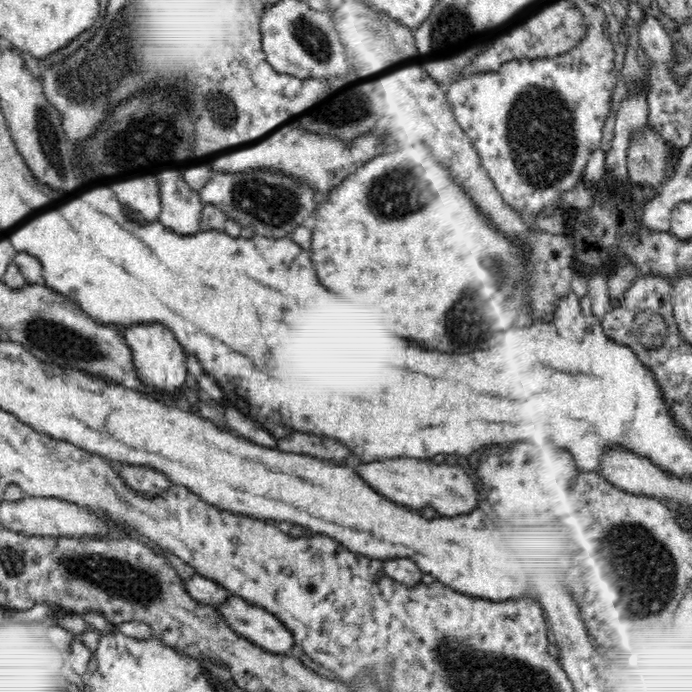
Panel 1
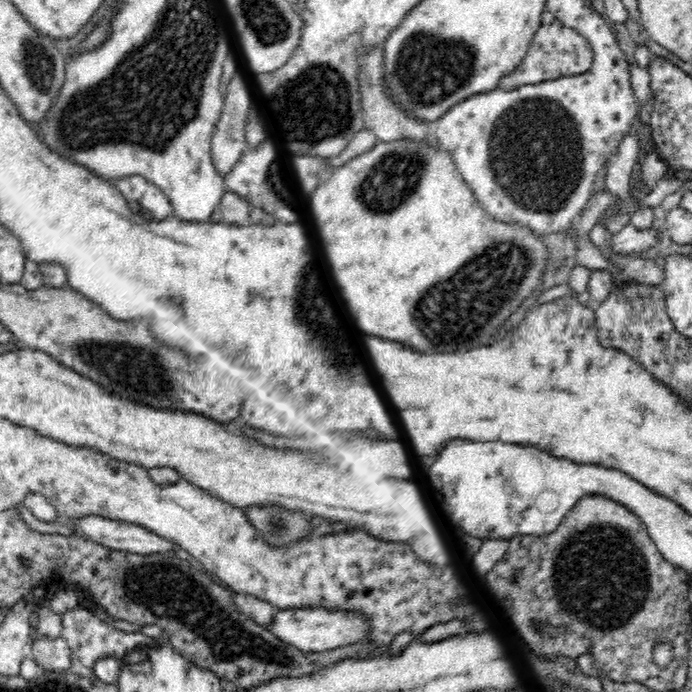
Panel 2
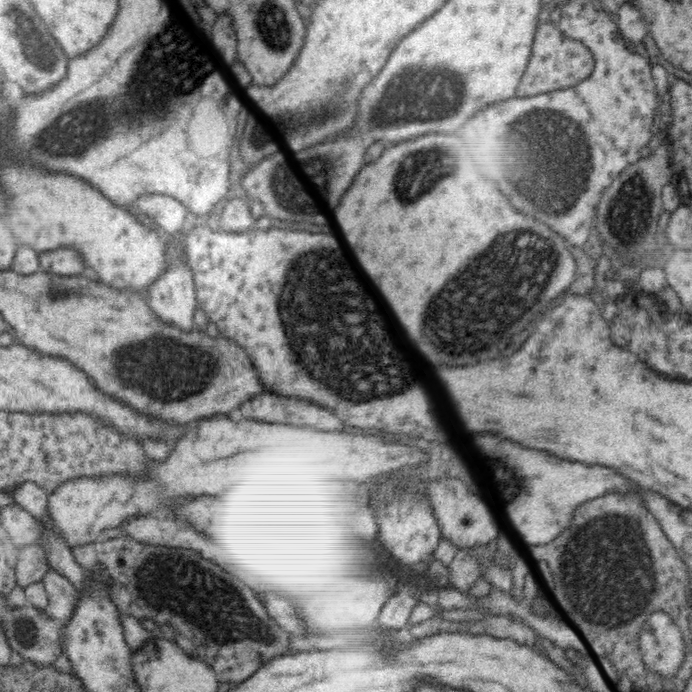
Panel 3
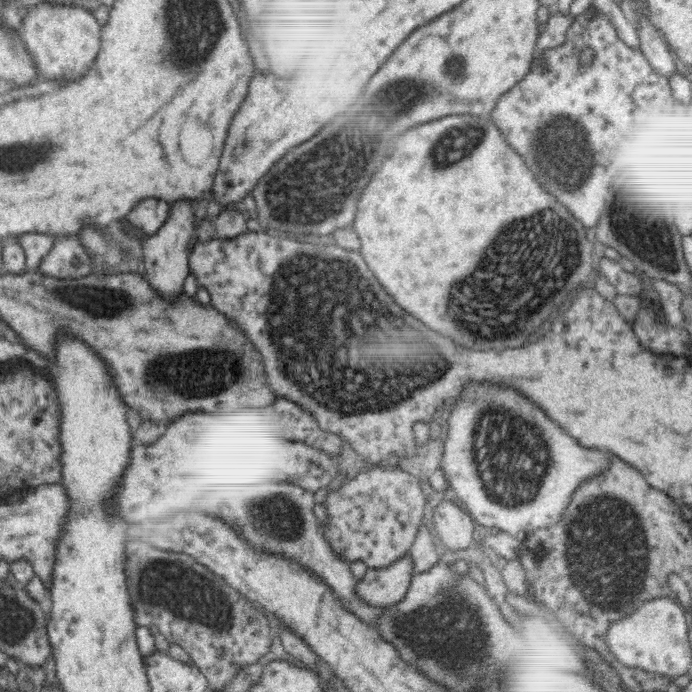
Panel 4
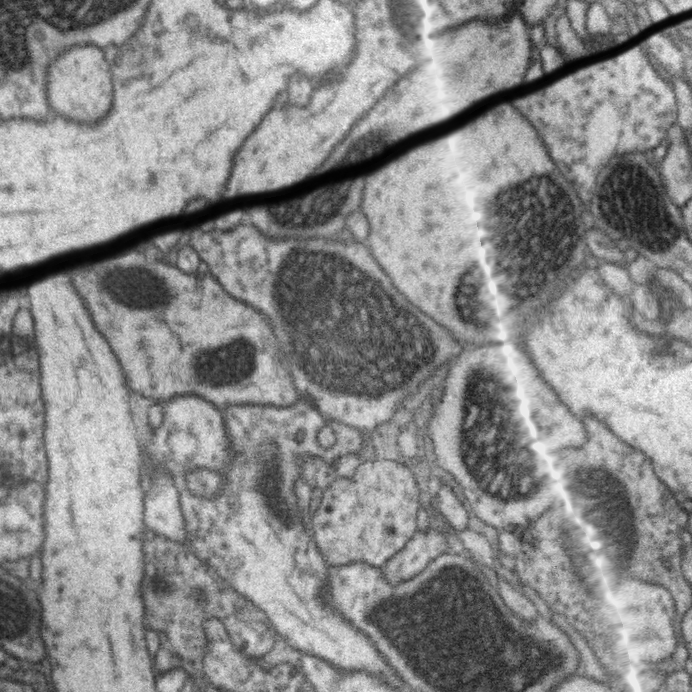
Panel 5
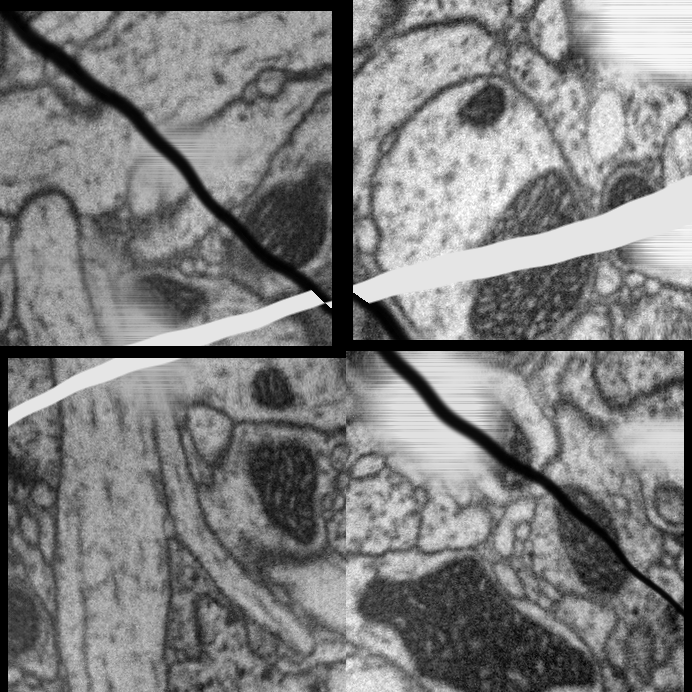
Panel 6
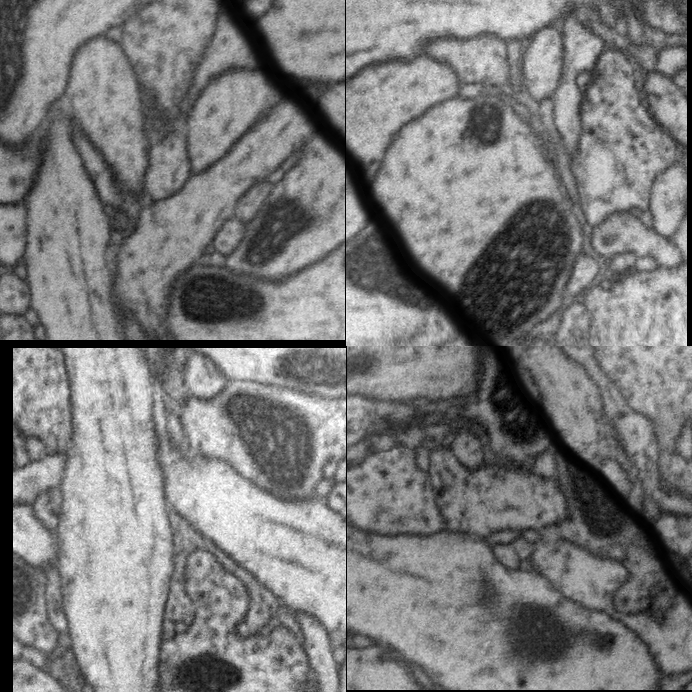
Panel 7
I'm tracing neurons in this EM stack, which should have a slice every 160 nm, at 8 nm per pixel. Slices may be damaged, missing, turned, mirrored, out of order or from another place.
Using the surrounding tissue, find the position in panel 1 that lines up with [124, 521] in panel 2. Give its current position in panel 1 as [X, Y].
[110, 517]

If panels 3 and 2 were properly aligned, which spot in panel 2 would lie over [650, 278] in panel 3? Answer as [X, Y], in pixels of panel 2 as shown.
[645, 269]

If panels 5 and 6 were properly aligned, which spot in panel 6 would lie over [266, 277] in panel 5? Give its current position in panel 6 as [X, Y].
[265, 280]

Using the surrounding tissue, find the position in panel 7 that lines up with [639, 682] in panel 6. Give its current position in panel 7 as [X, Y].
[657, 648]

